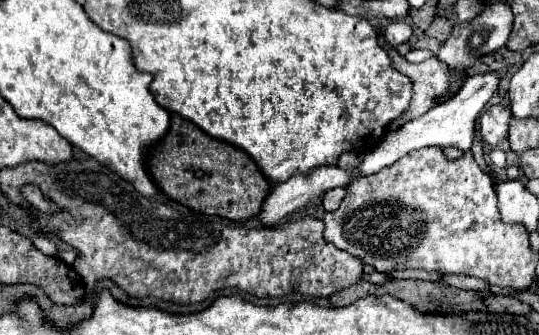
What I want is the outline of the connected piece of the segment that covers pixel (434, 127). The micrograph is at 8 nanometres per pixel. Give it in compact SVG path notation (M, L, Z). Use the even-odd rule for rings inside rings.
M486 72L486 74L476 74L476 76L470 76L466 78L466 82L462 84L460 92L444 102L442 106L434 106L430 112L426 112L422 118L416 118L416 120L410 120L406 122L400 130L396 132L386 132L380 142L370 150L366 152L362 164L360 164L360 172L366 176L366 174L376 174L378 170L394 164L398 158L406 156L408 152L412 150L418 150L418 148L424 148L424 146L440 146L440 148L446 148L446 146L458 146L462 152L468 152L470 146L472 146L472 140L474 140L474 128L476 128L476 120L480 116L480 110L484 108L484 104L492 98L492 94L496 92L498 88L498 76L494 72Z

